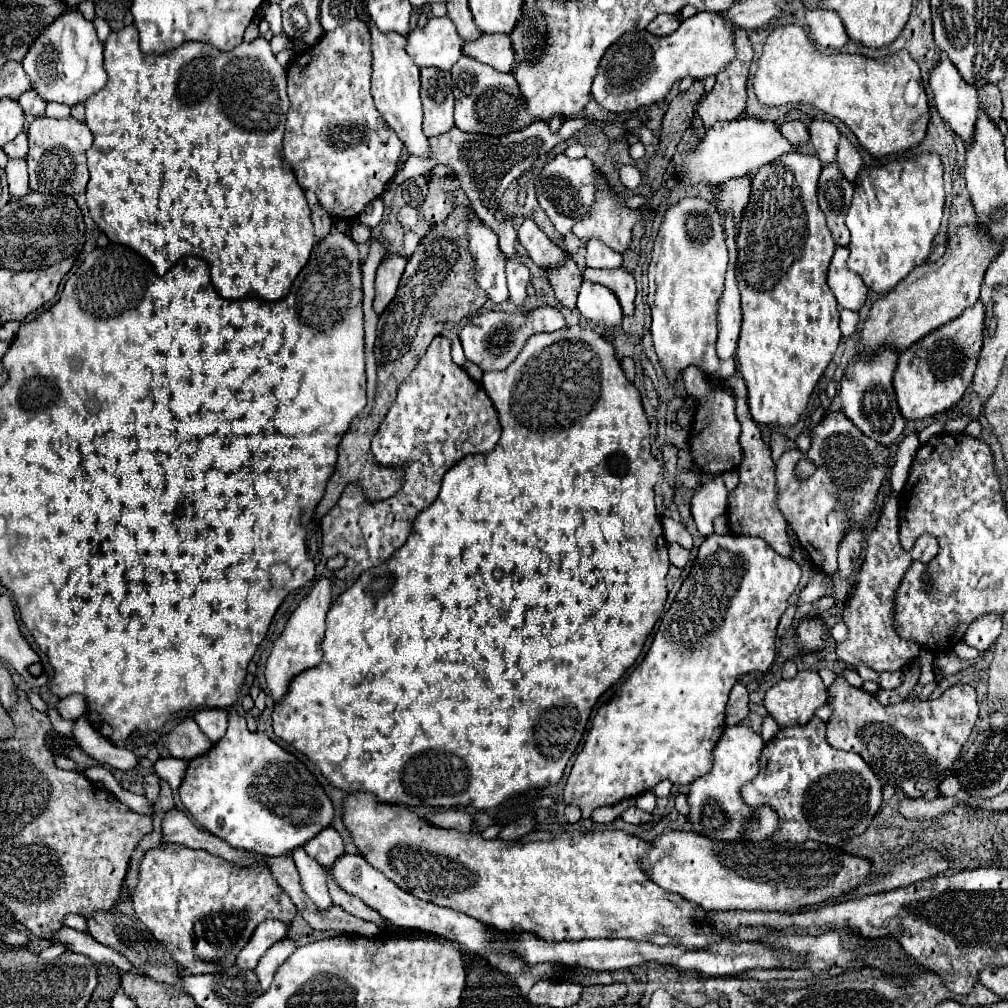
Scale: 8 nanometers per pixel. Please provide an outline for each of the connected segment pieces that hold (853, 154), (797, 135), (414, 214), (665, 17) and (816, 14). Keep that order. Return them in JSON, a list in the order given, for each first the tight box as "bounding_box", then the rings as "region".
[{"bounding_box":[837,134,863,182],"region":[[[843,134],[839,138],[839,146],[837,146],[837,164],[839,164],[839,170],[847,176],[847,180],[853,180],[853,182],[855,182],[855,176],[857,176],[859,168],[863,166],[861,154]]]},{"bounding_box":[781,120,809,148],"region":[[[783,120],[781,122],[781,132],[795,144],[799,144],[801,148],[805,148],[809,144],[809,132],[807,126],[801,120]]]},{"bounding_box":[397,206,419,228],"region":[[[403,206],[399,212],[397,212],[397,220],[403,228],[413,228],[417,222],[419,222],[419,210],[413,208],[413,206]]]},{"bounding_box":[647,14,678,36],"region":[[[659,14],[659,16],[655,16],[651,22],[649,22],[649,26],[647,26],[647,30],[653,34],[653,36],[669,36],[674,31],[671,29],[677,29],[678,22],[674,21],[674,17],[669,16],[669,14]]]},{"bounding_box":[805,10,849,48],"region":[[[833,10],[805,12],[805,20],[811,30],[811,38],[821,48],[843,48],[849,42],[843,20]]]}]

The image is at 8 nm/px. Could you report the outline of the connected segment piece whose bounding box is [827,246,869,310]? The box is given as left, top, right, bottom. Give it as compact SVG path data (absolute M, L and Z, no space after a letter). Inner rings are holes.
M837 246L833 260L829 264L827 284L829 284L831 292L835 294L841 308L861 310L861 306L867 300L869 290L863 284L863 280L847 268L847 258L849 258L849 250L845 246Z

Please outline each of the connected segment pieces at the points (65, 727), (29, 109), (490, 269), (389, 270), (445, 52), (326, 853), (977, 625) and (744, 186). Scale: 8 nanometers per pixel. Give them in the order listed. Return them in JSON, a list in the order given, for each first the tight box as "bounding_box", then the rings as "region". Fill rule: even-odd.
[{"bounding_box":[47,708,73,738],"region":[[[47,708],[47,716],[49,716],[49,720],[51,720],[51,724],[53,724],[53,728],[59,732],[59,734],[65,734],[65,736],[69,736],[71,738],[71,728],[73,728],[73,720],[63,720],[61,716],[59,716],[59,712],[55,710],[55,708]]]},{"bounding_box":[19,88,45,118],"region":[[[33,88],[27,90],[19,98],[19,104],[21,104],[25,116],[29,116],[29,118],[35,118],[35,116],[43,116],[45,114],[45,100]]]},{"bounding_box":[467,220,509,302],"region":[[[469,220],[467,224],[469,250],[477,262],[479,286],[489,294],[493,302],[505,302],[509,298],[507,278],[505,278],[505,256],[499,250],[497,234],[479,220]]]},{"bounding_box":[373,254,407,314],"region":[[[387,254],[379,264],[375,276],[375,300],[373,300],[373,308],[377,314],[383,312],[383,308],[387,308],[387,304],[393,300],[405,262],[407,258],[403,254]]]},{"bounding_box":[407,16,463,70],"region":[[[429,16],[425,26],[417,26],[407,34],[407,54],[419,68],[435,66],[449,70],[461,56],[463,40],[449,16]]]},{"bounding_box":[303,826,345,868],"region":[[[331,826],[323,828],[317,836],[307,840],[303,848],[311,858],[319,860],[319,864],[323,864],[325,868],[329,868],[331,860],[337,860],[345,852],[345,846],[343,846],[339,832],[333,830]]]},{"bounding_box":[965,614,1001,650],"region":[[[987,614],[987,616],[979,616],[979,620],[975,620],[965,634],[965,642],[967,644],[985,644],[985,650],[997,640],[997,636],[1001,634],[1001,618],[995,614]]]},{"bounding_box":[713,176,751,238],"region":[[[741,176],[741,178],[731,178],[725,184],[713,186],[715,190],[715,208],[721,214],[721,218],[725,218],[727,214],[733,214],[733,230],[735,230],[735,238],[739,232],[739,222],[743,218],[743,212],[749,204],[751,198],[751,178],[749,176]]]}]

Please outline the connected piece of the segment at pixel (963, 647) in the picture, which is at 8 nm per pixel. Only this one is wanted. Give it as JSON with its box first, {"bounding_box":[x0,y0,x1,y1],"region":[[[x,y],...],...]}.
{"bounding_box":[953,640,979,660],"region":[[[963,640],[953,648],[955,650],[955,654],[959,656],[959,658],[963,658],[963,660],[971,660],[971,658],[975,658],[975,656],[979,656],[979,650],[977,648],[971,648],[971,646],[967,646]]]}

